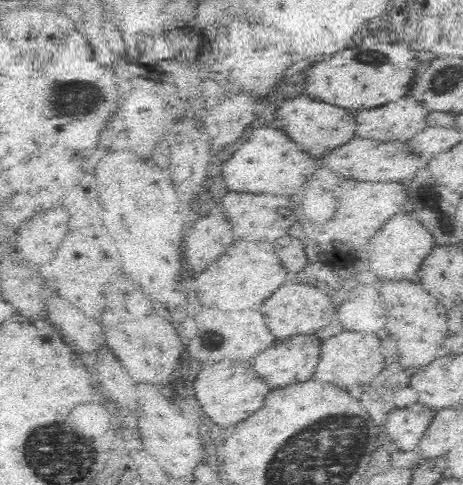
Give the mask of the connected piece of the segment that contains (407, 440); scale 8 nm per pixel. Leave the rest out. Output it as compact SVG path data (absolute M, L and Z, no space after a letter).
M415 403L398 412L389 412L378 417L380 426L390 438L397 441L402 453L417 450L432 409Z

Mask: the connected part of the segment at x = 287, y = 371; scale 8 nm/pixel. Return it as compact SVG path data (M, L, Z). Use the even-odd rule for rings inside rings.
M325 333L314 335L291 336L287 339L278 339L268 346L264 352L260 352L254 360L256 374L272 390L290 388L294 384L304 384L312 380L316 372L316 364L320 362L321 344L324 342Z

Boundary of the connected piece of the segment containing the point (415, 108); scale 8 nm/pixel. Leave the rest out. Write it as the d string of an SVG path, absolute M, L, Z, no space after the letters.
M407 95L380 108L355 113L356 134L378 142L408 141L427 127L428 114L427 108Z

